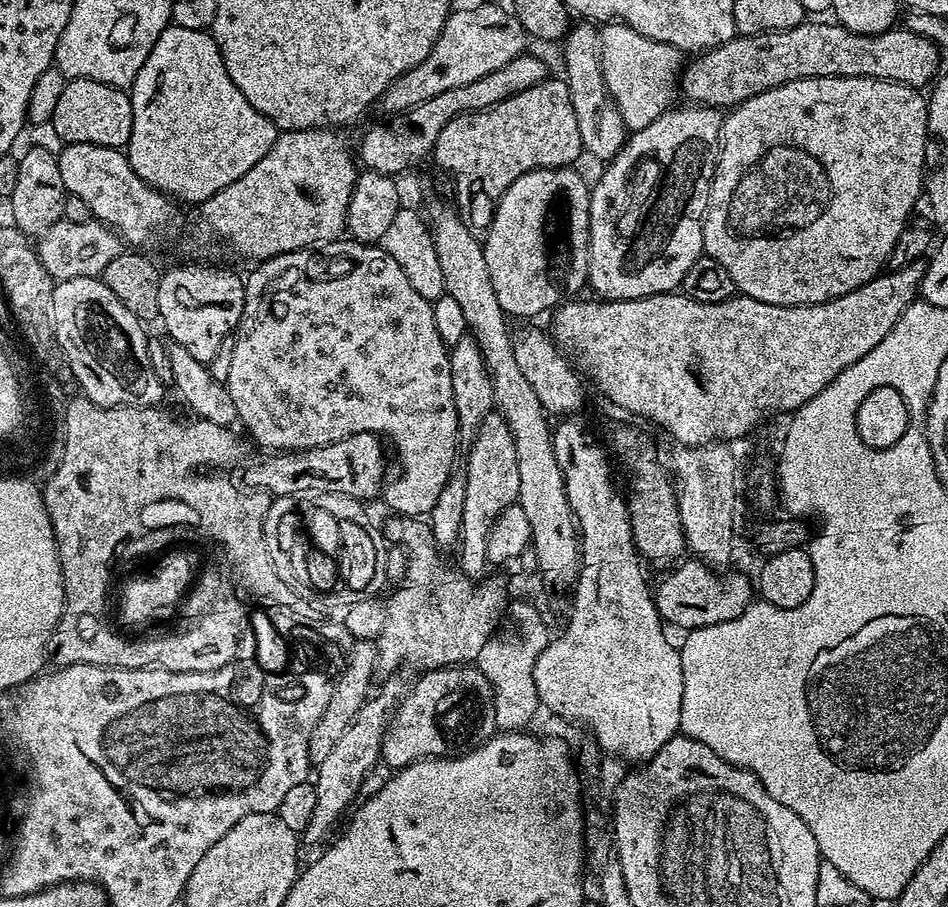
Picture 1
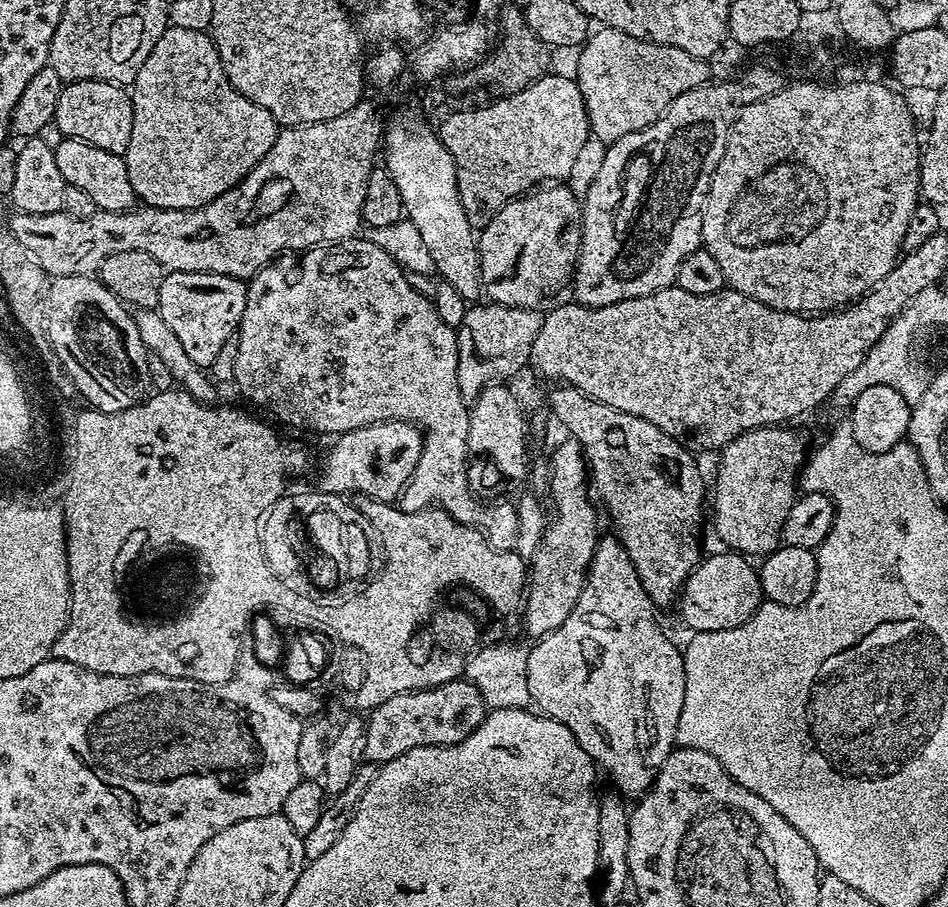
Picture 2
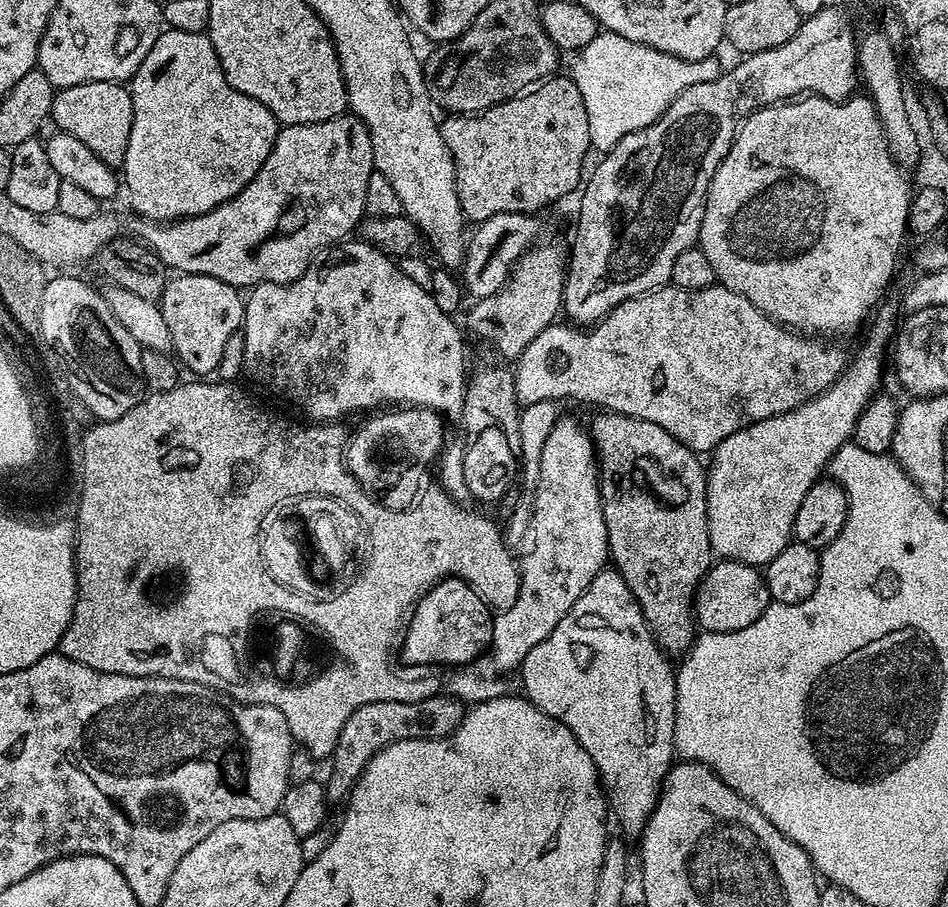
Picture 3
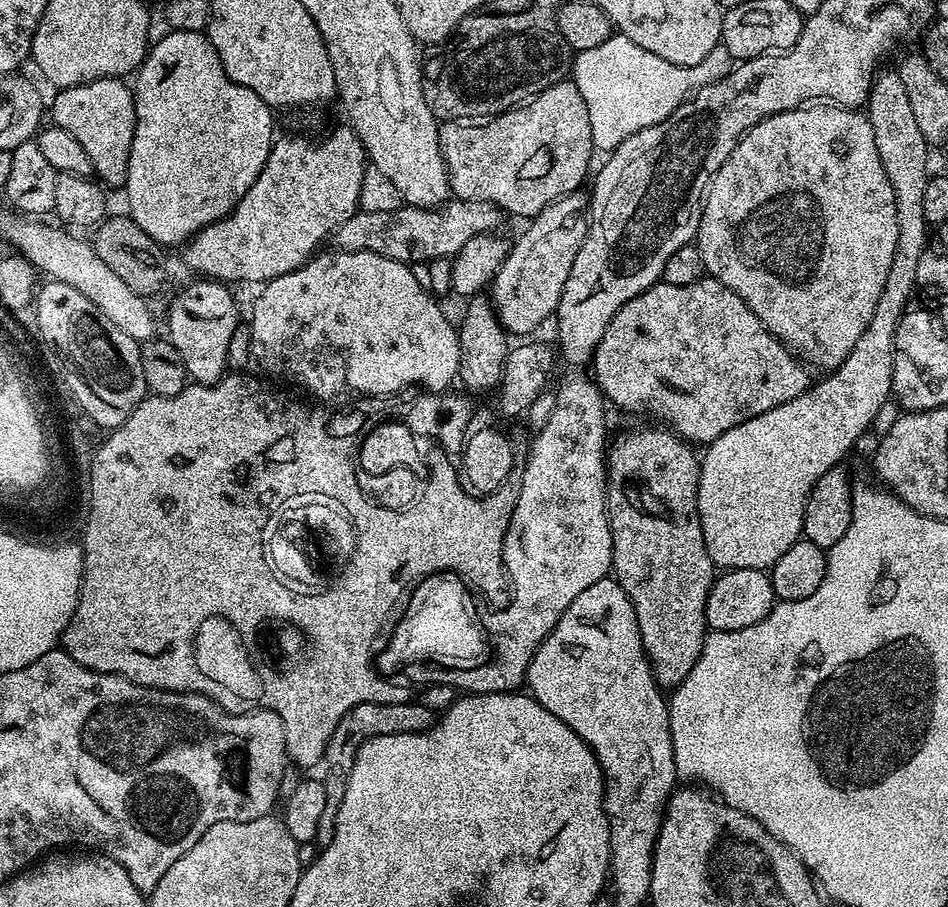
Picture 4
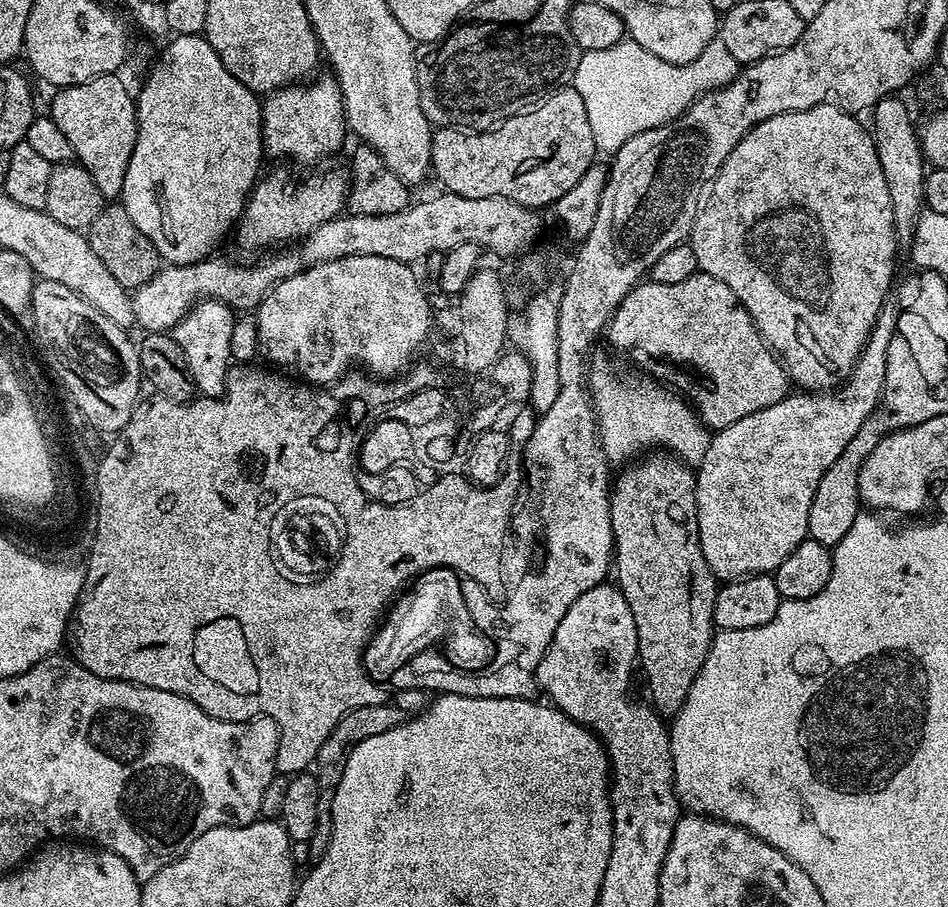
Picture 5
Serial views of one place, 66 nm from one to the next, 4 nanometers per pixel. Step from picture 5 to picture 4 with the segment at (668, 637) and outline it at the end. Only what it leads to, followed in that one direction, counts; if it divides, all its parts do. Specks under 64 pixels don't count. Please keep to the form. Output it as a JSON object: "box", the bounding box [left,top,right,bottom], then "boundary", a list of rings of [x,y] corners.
{"box":[606,428,714,690],"boundary":[[[632,428],[621,436],[613,435],[606,448],[606,467],[608,469],[608,525],[612,535],[612,572],[614,578],[626,590],[630,602],[634,606],[634,614],[638,618],[638,630],[642,634],[642,646],[652,663],[652,673],[657,684],[664,690],[675,690],[682,682],[686,682],[686,674],[694,670],[698,658],[702,654],[704,638],[709,631],[706,622],[706,602],[708,591],[712,589],[714,565],[706,550],[706,542],[702,538],[702,522],[698,514],[698,478],[700,477],[700,460],[691,452],[693,449],[681,437],[671,430],[660,428]]]}

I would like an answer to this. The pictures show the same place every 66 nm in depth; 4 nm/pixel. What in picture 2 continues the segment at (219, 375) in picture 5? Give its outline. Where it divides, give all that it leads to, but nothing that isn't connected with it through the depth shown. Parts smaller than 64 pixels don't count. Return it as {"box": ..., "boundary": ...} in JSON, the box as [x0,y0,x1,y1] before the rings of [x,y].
{"box":[158,272,248,369],"boundary":[[[168,272],[160,287],[158,310],[162,319],[174,330],[178,343],[186,350],[191,361],[199,368],[211,369],[214,358],[222,351],[226,338],[235,336],[242,322],[242,310],[246,310],[246,294],[248,285],[238,278],[230,278],[226,274],[210,274],[209,272]]]}

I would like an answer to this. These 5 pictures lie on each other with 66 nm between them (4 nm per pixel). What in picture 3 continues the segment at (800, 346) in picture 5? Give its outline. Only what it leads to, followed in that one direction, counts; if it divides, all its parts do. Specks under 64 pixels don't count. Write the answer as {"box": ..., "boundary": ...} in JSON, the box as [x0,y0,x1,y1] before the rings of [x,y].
{"box":[698,94,914,338],"boundary":[[[808,94],[791,102],[759,108],[756,112],[748,113],[747,118],[737,127],[730,150],[712,176],[708,196],[704,199],[698,247],[702,254],[706,254],[710,266],[714,266],[717,281],[723,287],[742,294],[742,298],[754,302],[754,306],[758,306],[758,310],[766,313],[771,320],[777,320],[785,328],[791,328],[800,334],[840,338],[836,336],[854,331],[864,319],[869,319],[868,308],[875,309],[881,303],[880,295],[896,272],[896,259],[904,244],[904,234],[909,231],[908,210],[914,195],[913,189],[908,189],[908,180],[904,176],[907,176],[905,169],[893,158],[888,140],[884,137],[882,122],[876,117],[876,108],[867,95],[853,94],[846,100],[827,100]]]}

